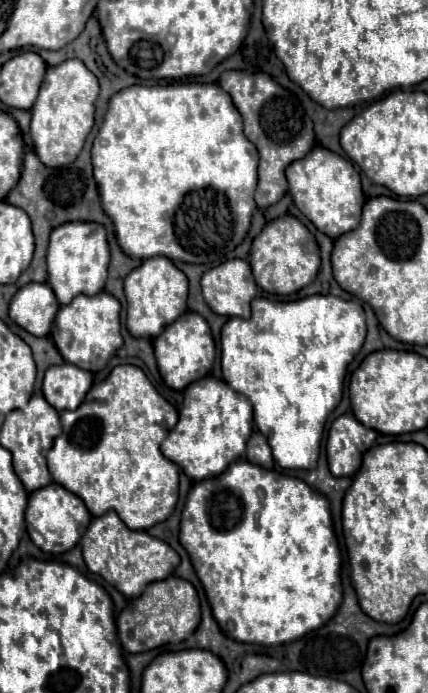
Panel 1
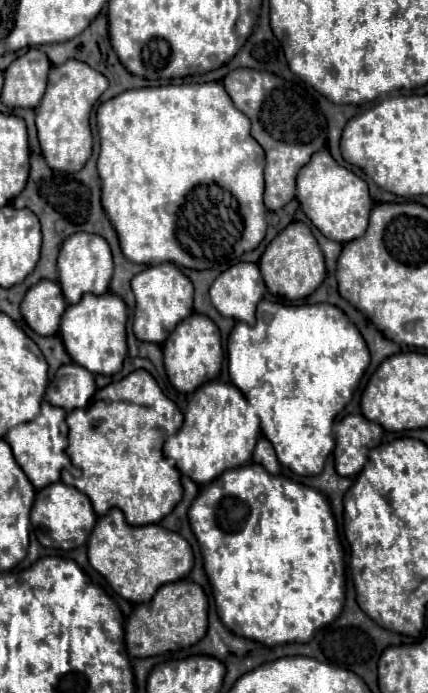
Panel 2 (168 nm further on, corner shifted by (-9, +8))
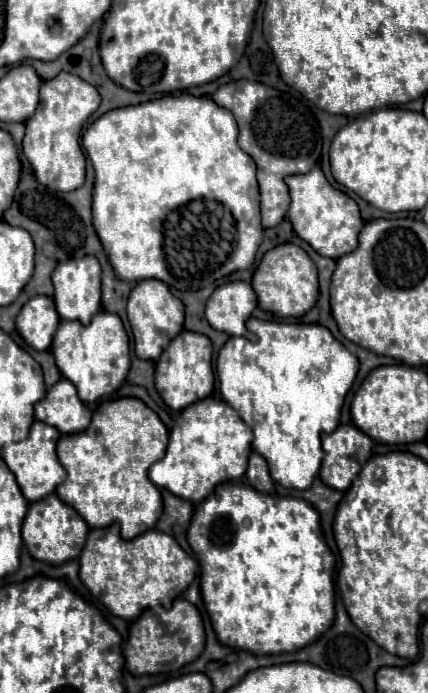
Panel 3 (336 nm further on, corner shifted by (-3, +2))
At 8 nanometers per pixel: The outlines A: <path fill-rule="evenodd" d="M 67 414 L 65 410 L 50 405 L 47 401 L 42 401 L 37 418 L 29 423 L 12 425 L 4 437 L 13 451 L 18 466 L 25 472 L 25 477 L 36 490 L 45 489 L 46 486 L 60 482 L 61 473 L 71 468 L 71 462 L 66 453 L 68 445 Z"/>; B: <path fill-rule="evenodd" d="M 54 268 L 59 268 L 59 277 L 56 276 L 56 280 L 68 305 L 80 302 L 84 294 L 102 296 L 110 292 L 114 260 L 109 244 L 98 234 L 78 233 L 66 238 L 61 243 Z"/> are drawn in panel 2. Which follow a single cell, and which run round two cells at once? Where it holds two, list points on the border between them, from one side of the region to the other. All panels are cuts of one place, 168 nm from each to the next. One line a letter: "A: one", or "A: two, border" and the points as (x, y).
A: one
B: one

